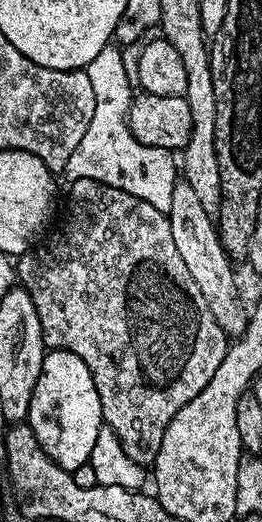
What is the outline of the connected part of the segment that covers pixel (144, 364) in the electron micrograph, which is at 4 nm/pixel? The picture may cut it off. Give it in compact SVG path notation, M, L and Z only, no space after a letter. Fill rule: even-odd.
M92 179L70 181L68 187L70 187L70 198L66 201L66 218L62 221L62 230L52 234L46 242L43 240L29 253L17 258L16 277L21 288L26 289L28 295L32 295L32 303L36 303L36 315L40 315L40 327L47 350L72 351L72 355L80 355L80 359L84 359L84 363L96 383L96 395L100 395L104 424L120 439L128 459L132 459L143 467L150 467L153 466L157 452L160 450L161 439L164 438L164 433L168 430L173 416L186 403L195 399L200 391L204 390L217 367L223 362L228 338L212 317L212 312L209 311L199 288L196 287L196 282L192 279L187 264L180 259L179 250L175 240L172 239L167 214L152 207L152 203L144 203L144 199L140 199L128 191Z

